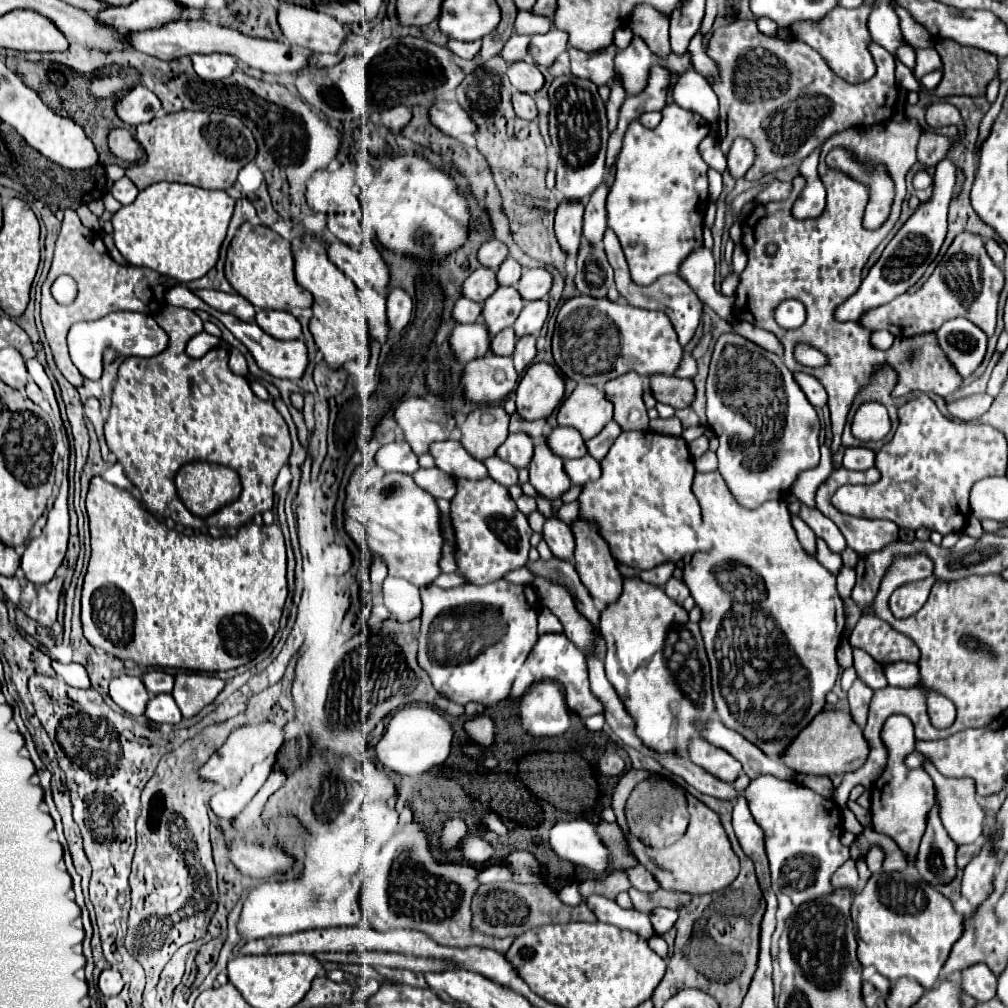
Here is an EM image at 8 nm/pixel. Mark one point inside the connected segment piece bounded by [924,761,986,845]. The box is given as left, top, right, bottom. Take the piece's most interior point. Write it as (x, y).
(962, 815)

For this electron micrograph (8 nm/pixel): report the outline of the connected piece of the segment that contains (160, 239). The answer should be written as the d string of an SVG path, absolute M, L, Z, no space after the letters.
M156 183L114 217L114 245L130 265L150 267L180 283L204 277L218 261L236 199L226 191L208 191L182 183Z

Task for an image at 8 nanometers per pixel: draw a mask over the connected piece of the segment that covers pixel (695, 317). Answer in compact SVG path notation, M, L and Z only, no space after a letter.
M606 229L604 233L604 251L608 255L608 261L614 270L614 277L616 277L616 287L620 291L620 295L632 305L632 307L640 307L640 309L654 309L654 311L664 311L668 315L668 319L672 321L674 325L674 331L678 333L678 341L680 345L686 345L692 335L694 335L694 329L698 327L700 323L700 317L702 317L702 305L700 305L700 299L698 295L688 287L688 283L684 283L684 279L680 279L680 275L672 273L672 275L662 275L660 279L656 279L656 283L648 285L648 287L642 287L642 285L636 285L630 277L630 271L628 271L628 263L626 263L626 257L622 253L622 247L620 247L620 241L618 237L614 235L612 229Z

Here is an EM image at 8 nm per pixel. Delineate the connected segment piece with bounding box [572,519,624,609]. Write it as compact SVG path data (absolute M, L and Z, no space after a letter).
M580 519L574 521L572 533L574 533L574 539L576 539L574 561L576 561L576 571L580 575L580 581L590 591L594 603L598 603L600 609L614 605L622 595L624 581L622 581L622 575L616 567L616 561L612 559L612 555L608 551L608 545L604 543L604 539L600 539L600 535L596 535L596 531L592 531L592 527L588 527L588 523L580 523Z

